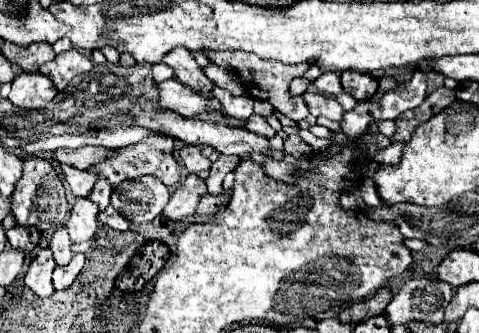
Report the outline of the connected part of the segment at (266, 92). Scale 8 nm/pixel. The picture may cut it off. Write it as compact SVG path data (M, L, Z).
M204 51L204 55L208 57L208 61L212 65L218 65L222 69L234 71L240 77L240 81L242 81L244 91L252 99L260 99L260 101L272 103L272 107L276 111L280 111L282 115L290 117L292 121L300 121L300 119L304 119L308 115L308 107L306 107L302 95L294 97L290 93L290 81L296 79L296 77L302 77L310 69L312 61L300 63L300 65L284 65L284 63L278 63L278 61L260 61L256 55L232 55L232 61L230 61L228 53L210 53L210 51Z

